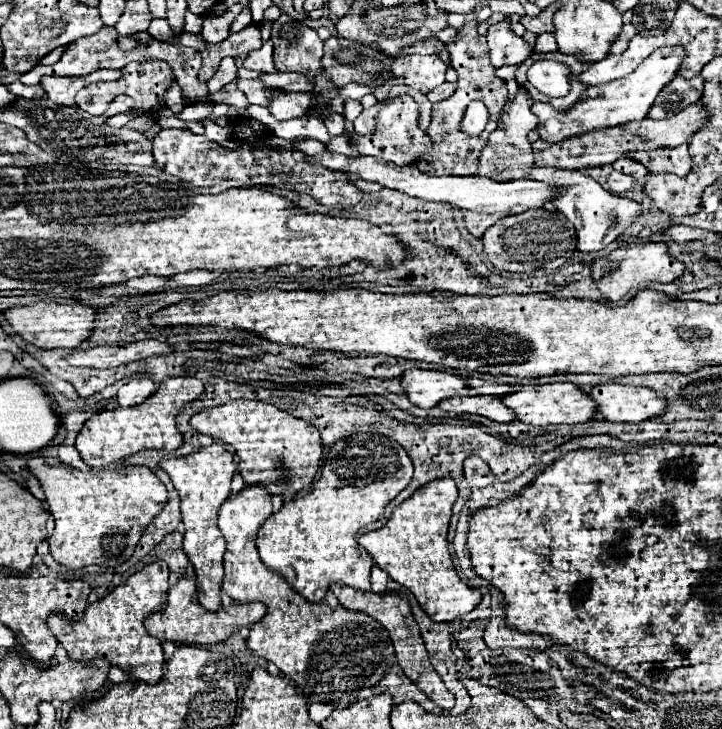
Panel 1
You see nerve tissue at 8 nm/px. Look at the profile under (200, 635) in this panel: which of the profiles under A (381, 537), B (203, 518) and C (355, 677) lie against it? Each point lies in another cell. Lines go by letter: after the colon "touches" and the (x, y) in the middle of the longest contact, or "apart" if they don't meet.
A: apart
B: touches (200, 602)
C: touches (253, 601)

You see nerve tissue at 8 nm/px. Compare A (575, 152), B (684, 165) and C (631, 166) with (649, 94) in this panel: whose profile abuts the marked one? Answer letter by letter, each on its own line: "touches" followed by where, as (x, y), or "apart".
A: touches (589, 131)
B: apart
C: apart

